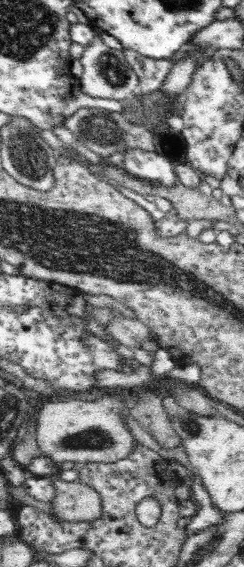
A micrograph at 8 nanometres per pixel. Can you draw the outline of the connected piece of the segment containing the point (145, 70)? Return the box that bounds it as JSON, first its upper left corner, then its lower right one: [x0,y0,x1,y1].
[123,49,187,95]

